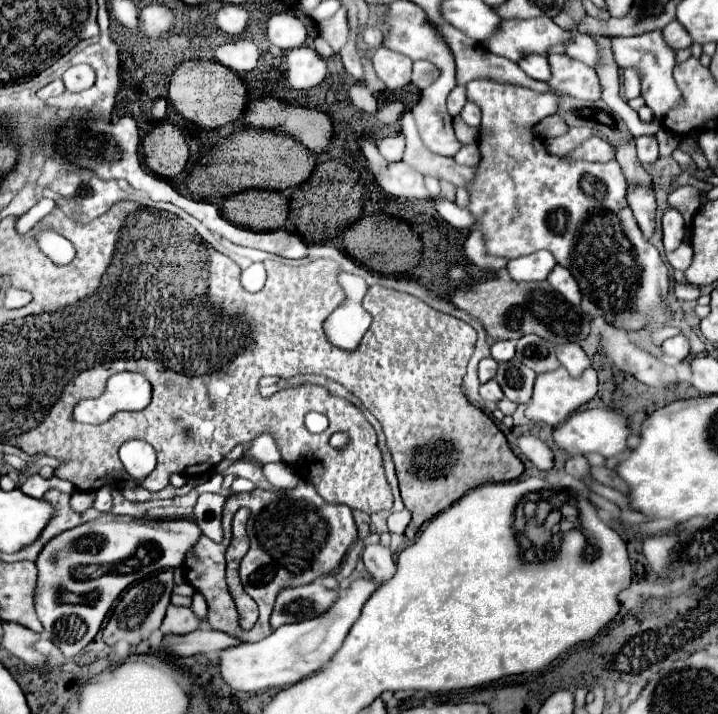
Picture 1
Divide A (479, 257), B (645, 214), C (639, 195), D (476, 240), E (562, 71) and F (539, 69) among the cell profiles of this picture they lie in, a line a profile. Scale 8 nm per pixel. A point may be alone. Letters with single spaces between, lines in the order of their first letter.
A D
B C
E
F

